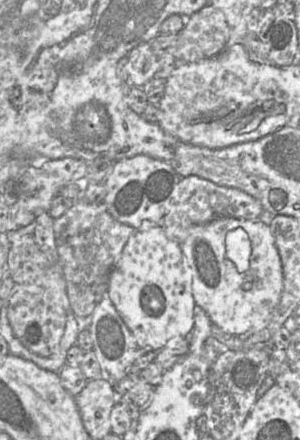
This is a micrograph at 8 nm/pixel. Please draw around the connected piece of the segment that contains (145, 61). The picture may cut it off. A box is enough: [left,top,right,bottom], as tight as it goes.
[129,43,158,88]

